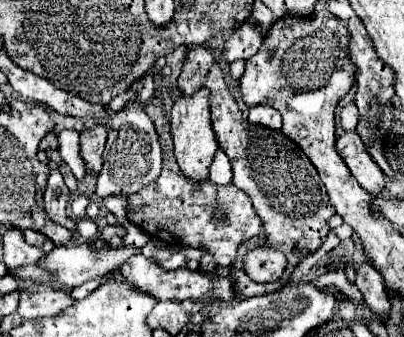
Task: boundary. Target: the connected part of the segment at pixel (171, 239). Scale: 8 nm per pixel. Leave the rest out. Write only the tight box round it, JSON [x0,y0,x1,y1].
[122,77,264,265]

